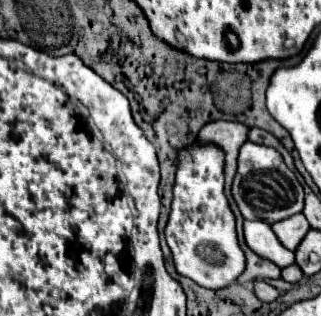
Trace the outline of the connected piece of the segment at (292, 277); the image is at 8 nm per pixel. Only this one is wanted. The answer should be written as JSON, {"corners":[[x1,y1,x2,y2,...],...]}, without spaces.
{"corners":[[290,265,286,269,282,269,282,279,288,281,288,283,300,283,304,279,304,273,300,271,300,267,296,265]]}

